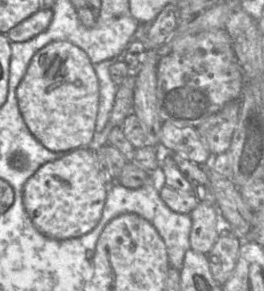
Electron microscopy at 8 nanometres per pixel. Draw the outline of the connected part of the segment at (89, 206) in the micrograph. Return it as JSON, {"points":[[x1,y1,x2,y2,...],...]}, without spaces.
{"points":[[80,147,43,164,24,185,23,203,33,225,45,236,65,240,89,233,99,223,109,185,96,162,96,151]]}

